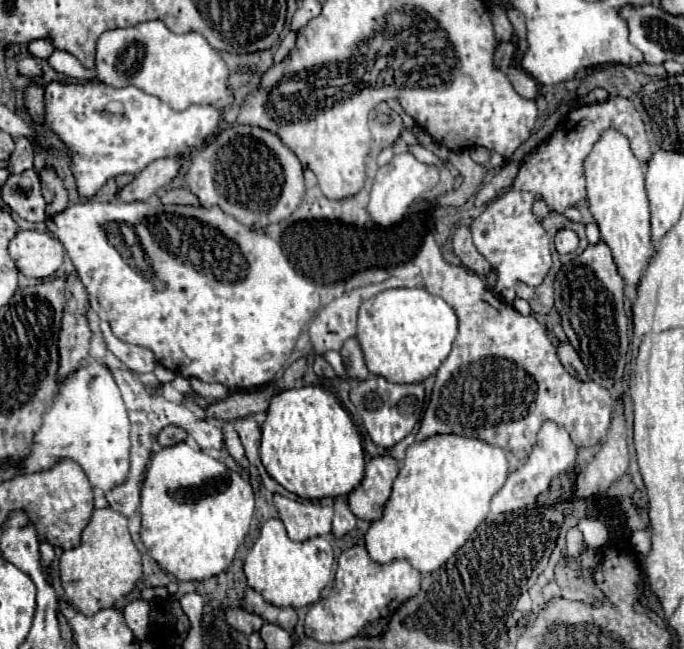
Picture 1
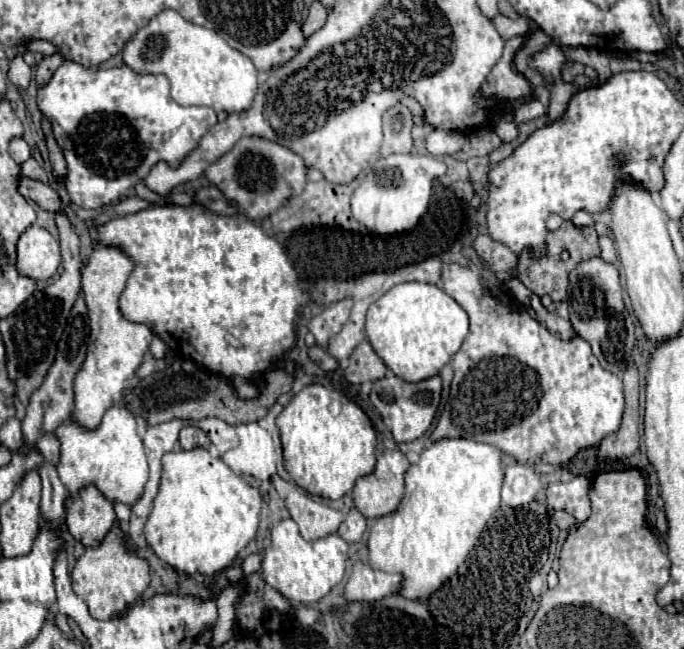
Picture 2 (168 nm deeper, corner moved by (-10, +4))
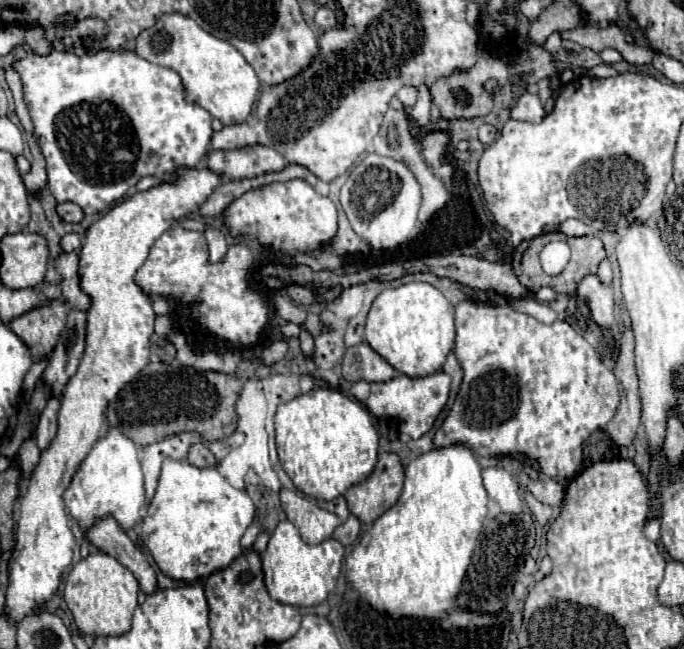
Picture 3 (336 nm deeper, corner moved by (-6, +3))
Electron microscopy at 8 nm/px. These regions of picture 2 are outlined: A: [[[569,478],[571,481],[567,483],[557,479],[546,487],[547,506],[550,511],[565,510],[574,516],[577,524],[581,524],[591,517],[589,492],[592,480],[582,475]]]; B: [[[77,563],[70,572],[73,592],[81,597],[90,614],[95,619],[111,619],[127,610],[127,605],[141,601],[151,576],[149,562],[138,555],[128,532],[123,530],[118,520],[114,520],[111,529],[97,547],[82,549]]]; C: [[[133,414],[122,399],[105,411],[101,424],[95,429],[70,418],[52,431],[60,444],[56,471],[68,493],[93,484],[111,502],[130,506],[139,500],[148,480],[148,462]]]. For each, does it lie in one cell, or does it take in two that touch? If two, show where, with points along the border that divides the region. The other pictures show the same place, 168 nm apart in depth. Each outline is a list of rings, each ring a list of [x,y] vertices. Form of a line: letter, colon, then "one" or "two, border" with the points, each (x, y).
A: one
B: one
C: one

